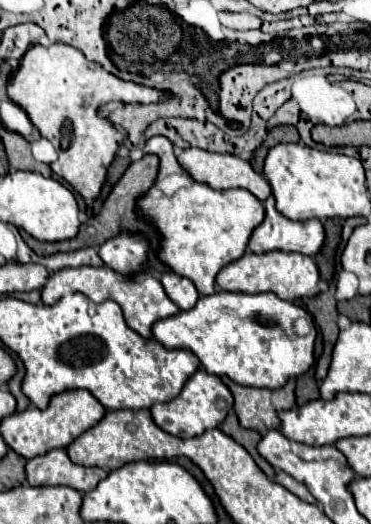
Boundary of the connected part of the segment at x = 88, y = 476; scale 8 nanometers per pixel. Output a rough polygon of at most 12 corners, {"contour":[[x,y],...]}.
{"contour":[[63,448],[29,460],[31,486],[93,490],[109,474]]}

